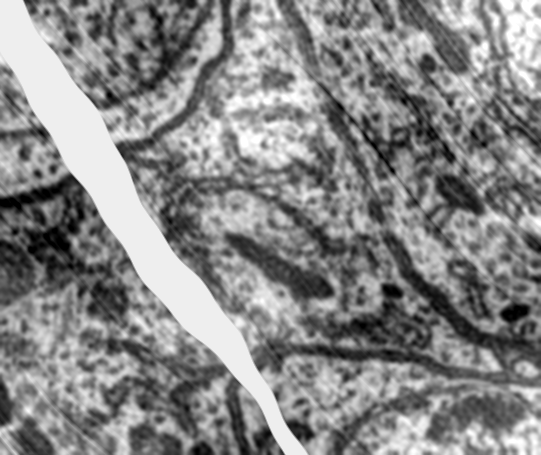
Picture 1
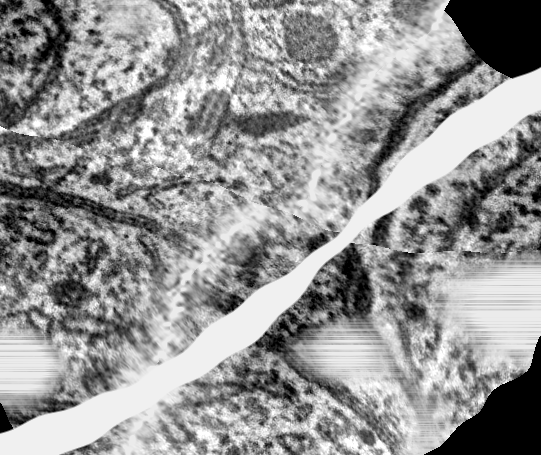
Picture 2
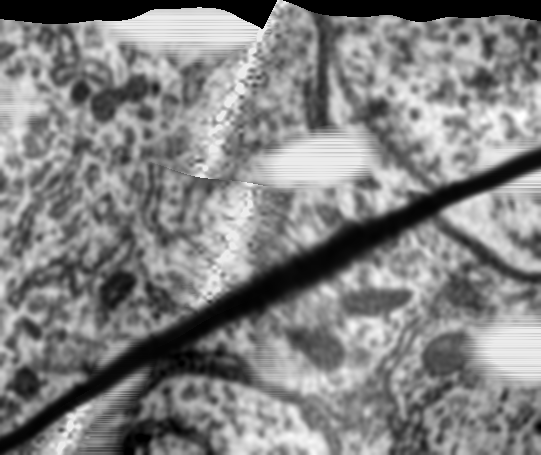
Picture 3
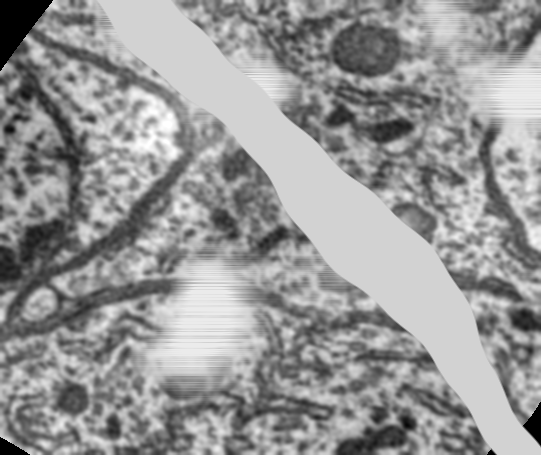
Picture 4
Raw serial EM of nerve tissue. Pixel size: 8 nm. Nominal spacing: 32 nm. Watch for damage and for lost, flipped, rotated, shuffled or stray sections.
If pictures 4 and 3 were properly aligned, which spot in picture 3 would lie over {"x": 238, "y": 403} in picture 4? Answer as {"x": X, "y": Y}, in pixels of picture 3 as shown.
{"x": 131, "y": 235}

